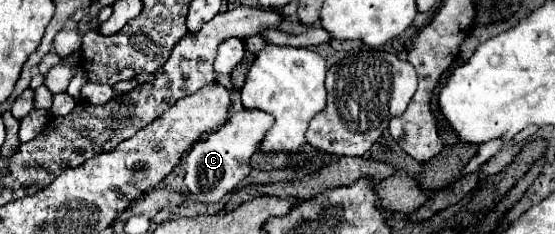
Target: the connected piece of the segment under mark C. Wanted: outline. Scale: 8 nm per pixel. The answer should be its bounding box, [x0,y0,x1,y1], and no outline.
[185,111,273,203]

